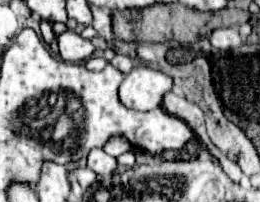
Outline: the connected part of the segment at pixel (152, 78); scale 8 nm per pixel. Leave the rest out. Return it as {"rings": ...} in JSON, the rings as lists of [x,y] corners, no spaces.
{"rings":[[[134,67],[122,81],[118,95],[128,109],[150,111],[160,107],[162,95],[172,89],[172,79],[150,67]]]}

